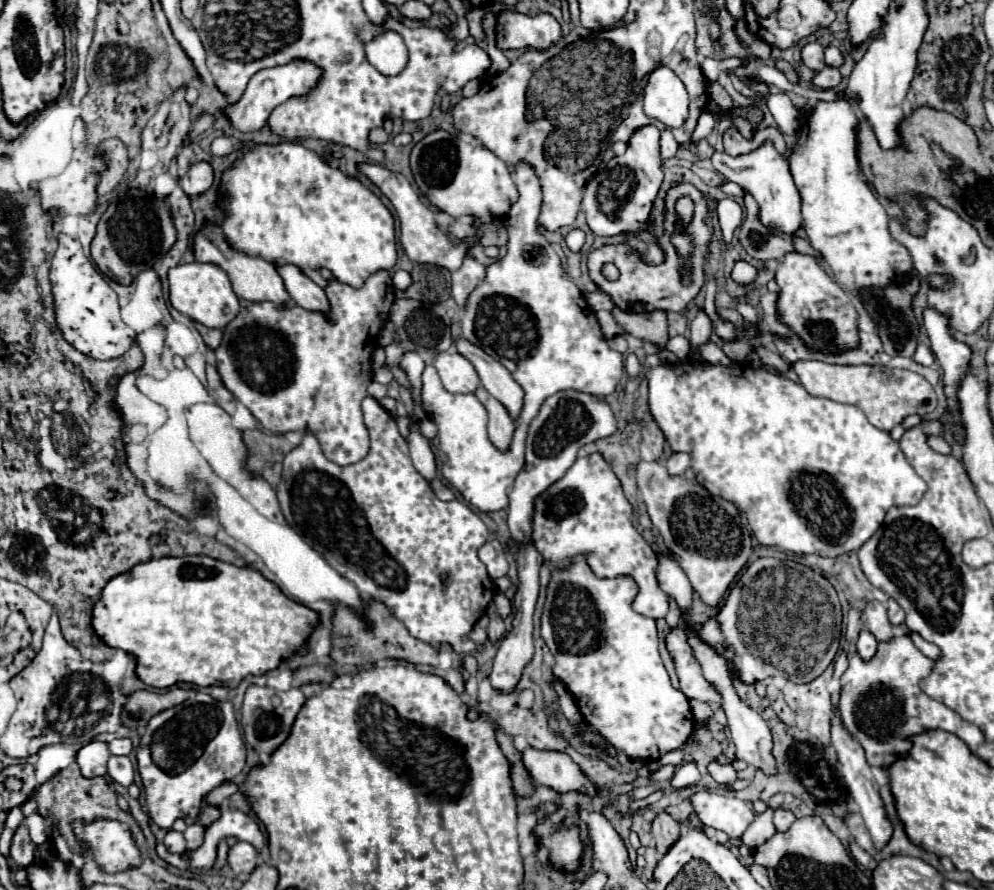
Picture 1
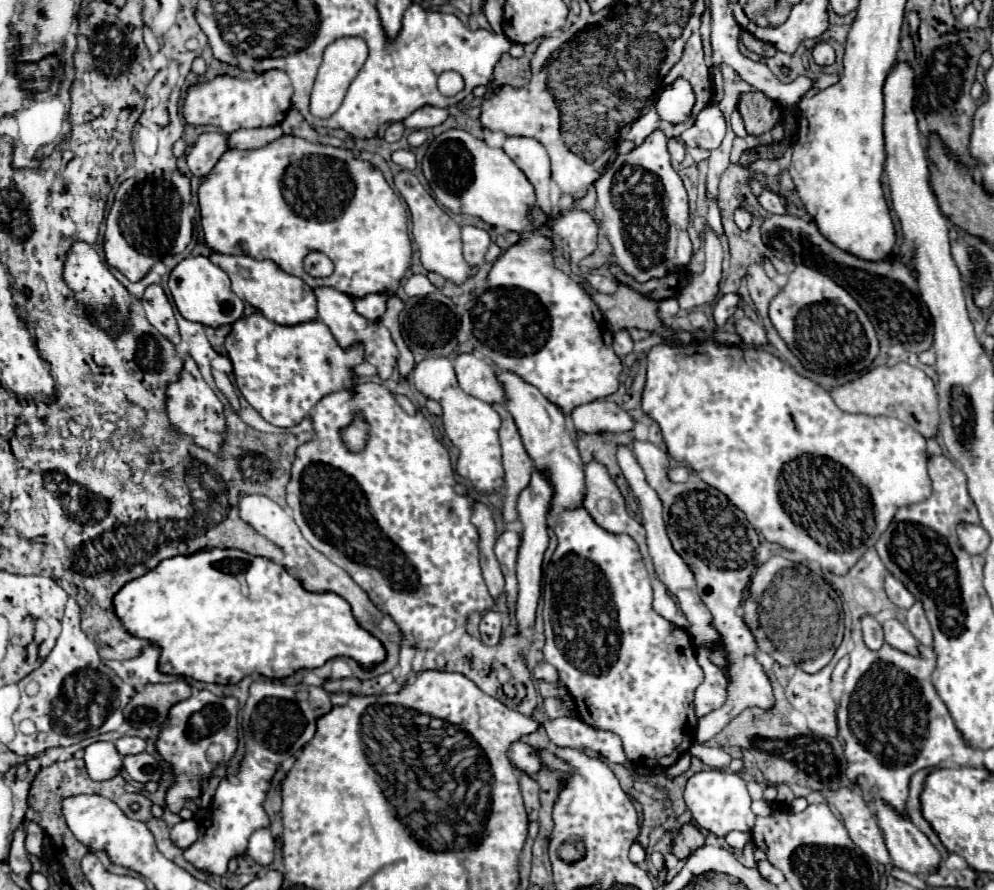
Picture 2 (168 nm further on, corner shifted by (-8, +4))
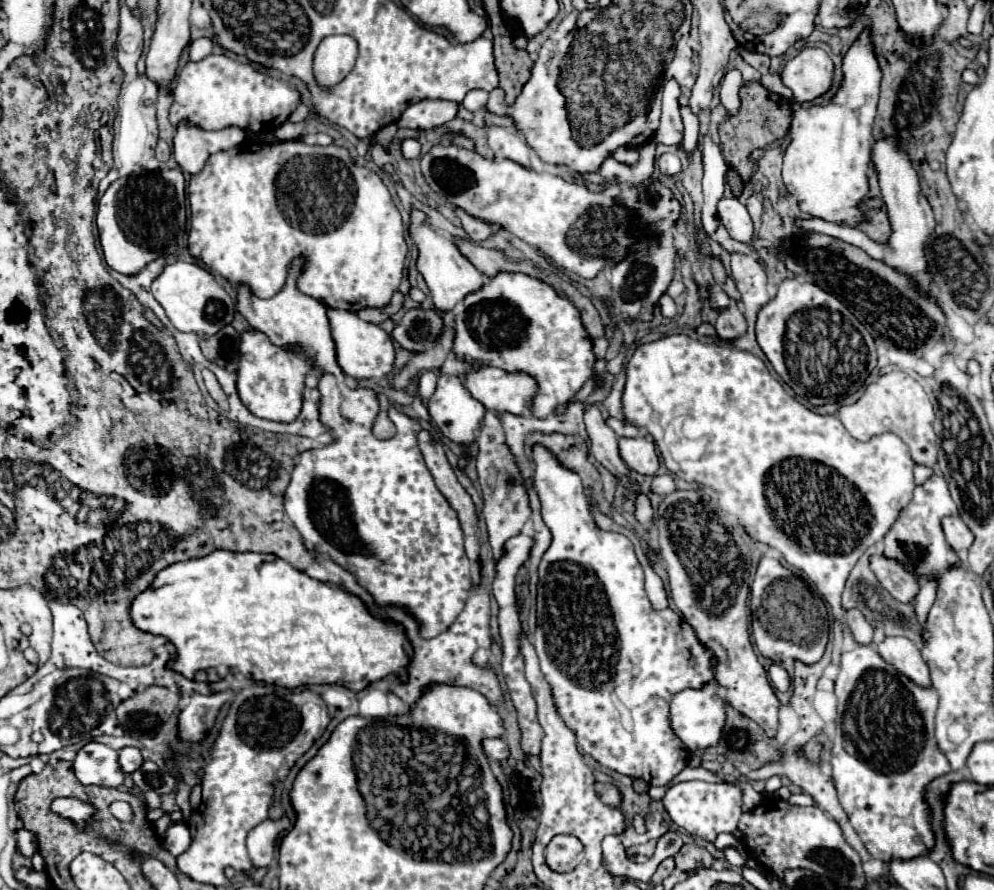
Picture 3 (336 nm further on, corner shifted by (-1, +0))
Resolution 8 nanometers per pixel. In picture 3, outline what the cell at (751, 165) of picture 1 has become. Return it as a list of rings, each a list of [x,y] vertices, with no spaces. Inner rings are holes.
[[[669,79],[663,87],[663,115],[661,125],[653,137],[655,143],[679,145],[683,140],[683,122],[679,110],[679,85],[675,79]]]

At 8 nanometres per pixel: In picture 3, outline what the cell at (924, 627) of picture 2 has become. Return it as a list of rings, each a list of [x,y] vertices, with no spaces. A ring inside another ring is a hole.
[[[925,579],[925,581],[921,581],[919,595],[915,597],[915,613],[917,613],[917,619],[921,623],[925,623],[927,613],[929,613],[931,605],[935,603],[935,595],[937,595],[937,579]]]

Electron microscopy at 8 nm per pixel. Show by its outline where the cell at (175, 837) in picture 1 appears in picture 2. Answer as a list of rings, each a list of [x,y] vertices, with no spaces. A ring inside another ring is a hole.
[[[194,819],[190,821],[180,821],[178,825],[174,825],[170,829],[170,837],[174,841],[174,845],[178,845],[180,849],[188,849],[188,845],[192,845],[198,837],[198,825]]]

